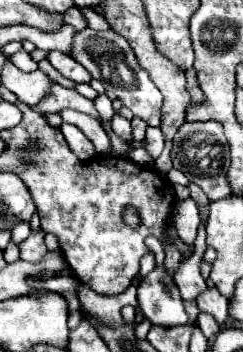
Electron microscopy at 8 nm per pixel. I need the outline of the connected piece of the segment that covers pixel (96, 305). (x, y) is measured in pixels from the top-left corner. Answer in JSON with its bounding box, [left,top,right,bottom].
[76,282,136,328]

